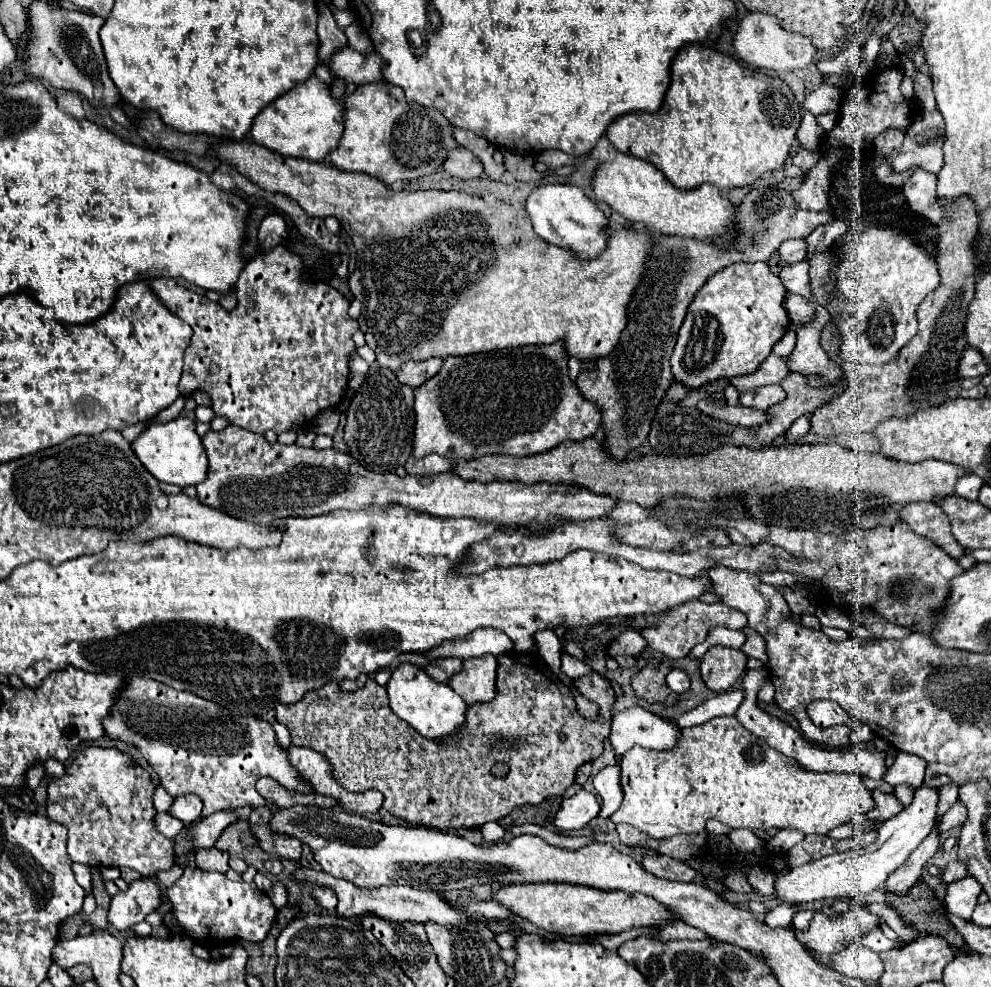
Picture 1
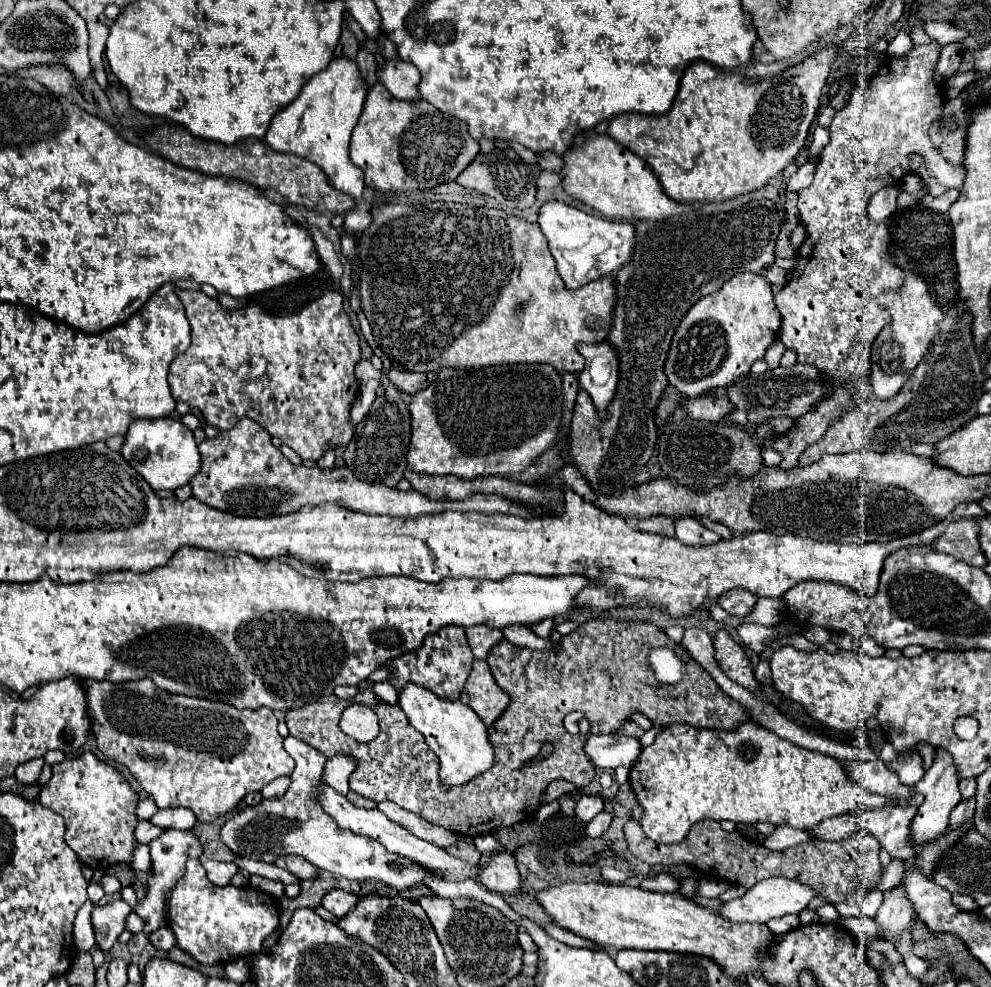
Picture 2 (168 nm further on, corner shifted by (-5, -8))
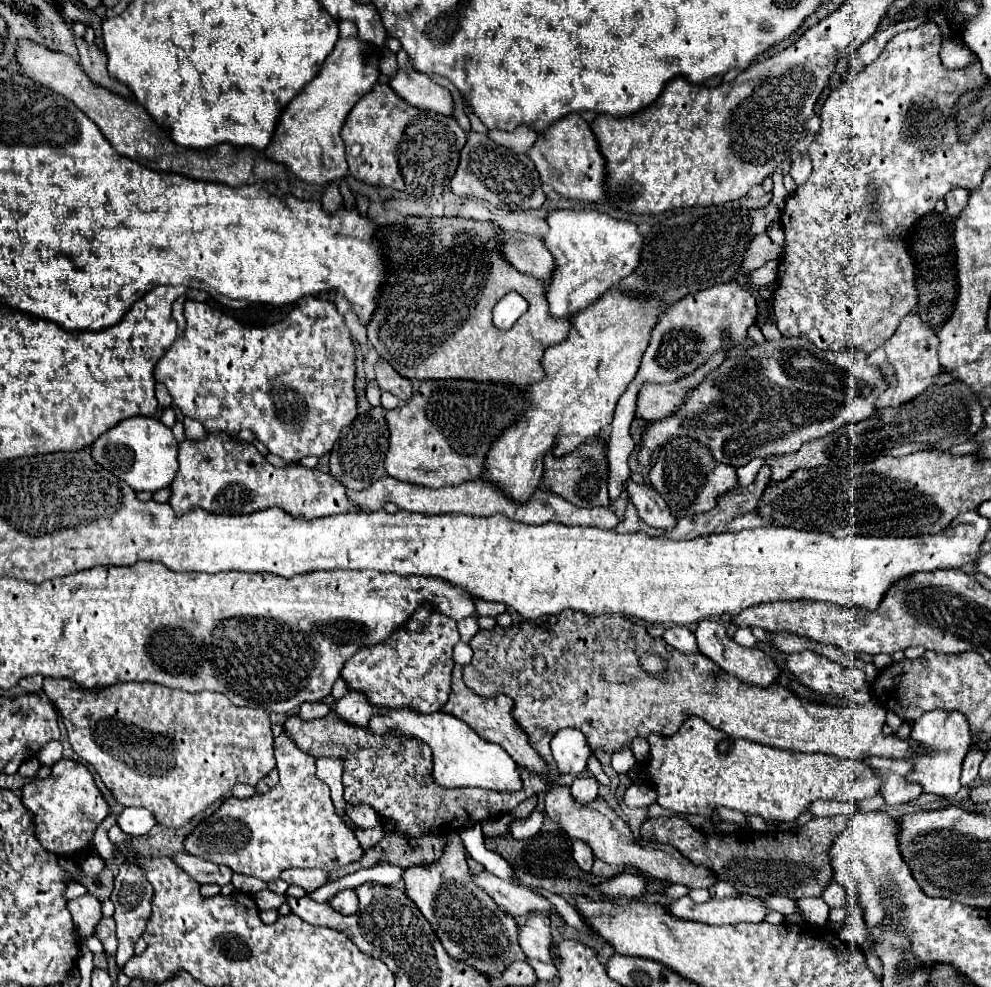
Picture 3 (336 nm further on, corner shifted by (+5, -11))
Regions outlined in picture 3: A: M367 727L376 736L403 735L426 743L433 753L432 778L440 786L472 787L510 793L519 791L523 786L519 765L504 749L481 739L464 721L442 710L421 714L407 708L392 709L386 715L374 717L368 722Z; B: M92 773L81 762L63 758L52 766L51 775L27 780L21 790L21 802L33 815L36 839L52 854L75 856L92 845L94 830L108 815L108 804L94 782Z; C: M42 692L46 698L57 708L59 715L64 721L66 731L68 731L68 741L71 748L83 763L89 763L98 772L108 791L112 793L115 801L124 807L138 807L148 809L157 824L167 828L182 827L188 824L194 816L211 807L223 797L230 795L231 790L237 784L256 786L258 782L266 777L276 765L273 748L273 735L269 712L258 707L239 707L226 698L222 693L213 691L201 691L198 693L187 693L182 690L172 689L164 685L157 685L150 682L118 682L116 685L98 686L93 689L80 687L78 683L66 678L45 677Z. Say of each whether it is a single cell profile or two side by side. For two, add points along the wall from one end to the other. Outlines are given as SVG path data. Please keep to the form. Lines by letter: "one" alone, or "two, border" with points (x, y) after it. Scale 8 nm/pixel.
A: one
B: one
C: one

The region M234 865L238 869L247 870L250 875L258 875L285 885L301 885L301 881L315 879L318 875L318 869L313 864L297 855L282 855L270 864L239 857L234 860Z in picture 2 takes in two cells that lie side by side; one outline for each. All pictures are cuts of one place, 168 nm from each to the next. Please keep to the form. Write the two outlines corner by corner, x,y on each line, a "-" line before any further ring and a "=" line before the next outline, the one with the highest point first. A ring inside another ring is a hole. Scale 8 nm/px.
282,855
273,863
294,874
294,877
300,878
300,881
315,879
318,875
318,869
313,864
297,855
=
236,858
234,865
238,869
247,870
250,875
258,875
281,884
298,884
301,885
300,878
294,877
294,874
287,872
286,869
282,869
274,863
266,863
261,860
252,860
252,858

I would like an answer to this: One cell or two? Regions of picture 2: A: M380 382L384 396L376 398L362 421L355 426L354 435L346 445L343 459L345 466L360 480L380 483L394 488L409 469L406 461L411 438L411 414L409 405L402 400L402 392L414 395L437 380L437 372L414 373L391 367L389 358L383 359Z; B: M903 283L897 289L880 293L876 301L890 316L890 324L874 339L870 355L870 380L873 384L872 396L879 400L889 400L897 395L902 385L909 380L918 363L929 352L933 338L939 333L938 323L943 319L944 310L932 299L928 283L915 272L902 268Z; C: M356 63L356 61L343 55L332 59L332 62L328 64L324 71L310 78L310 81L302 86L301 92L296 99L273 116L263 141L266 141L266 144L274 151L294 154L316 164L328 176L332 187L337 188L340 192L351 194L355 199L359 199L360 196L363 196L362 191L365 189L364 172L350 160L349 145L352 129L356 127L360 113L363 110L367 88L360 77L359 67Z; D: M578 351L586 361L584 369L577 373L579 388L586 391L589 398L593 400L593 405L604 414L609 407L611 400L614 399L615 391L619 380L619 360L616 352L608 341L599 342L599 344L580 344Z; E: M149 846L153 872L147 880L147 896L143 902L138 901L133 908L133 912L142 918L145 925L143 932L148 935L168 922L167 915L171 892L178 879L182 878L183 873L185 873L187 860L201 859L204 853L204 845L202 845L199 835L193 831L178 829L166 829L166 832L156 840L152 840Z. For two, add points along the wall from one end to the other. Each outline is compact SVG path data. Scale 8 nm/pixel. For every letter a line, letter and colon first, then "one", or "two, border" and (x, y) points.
A: two, border (391, 367), (387, 372), (387, 377), (401, 392)
B: one
C: one
D: one
E: one

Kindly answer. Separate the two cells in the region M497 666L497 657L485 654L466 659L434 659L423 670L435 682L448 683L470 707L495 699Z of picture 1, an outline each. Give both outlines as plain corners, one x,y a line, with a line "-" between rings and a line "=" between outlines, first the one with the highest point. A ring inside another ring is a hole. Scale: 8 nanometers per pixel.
492,654
463,659
462,670
451,676
449,687
468,707
491,702
496,696
497,666
497,657
=
441,658
434,659
424,666
426,674
437,683
448,683
451,676
461,672
463,666
462,658

